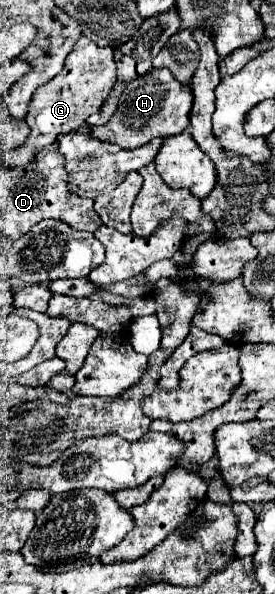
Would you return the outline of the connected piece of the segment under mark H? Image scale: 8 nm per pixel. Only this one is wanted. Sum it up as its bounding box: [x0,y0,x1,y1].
[87,69,193,151]

